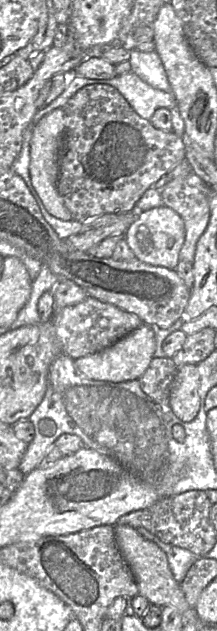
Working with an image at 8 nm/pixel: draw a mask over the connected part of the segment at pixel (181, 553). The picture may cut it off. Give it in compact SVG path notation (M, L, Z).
M143 527L135 530L143 538L157 545L165 553L172 576L178 583L182 582L190 567L200 558L187 549L164 543Z

